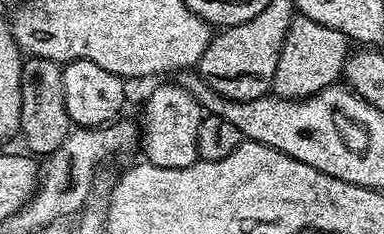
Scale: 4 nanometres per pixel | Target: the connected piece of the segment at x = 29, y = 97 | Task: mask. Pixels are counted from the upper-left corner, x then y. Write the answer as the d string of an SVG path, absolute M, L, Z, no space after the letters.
M31 56L23 59L20 74L20 136L26 139L31 153L39 152L45 158L55 152L72 130L70 115L64 106L63 65L55 60Z

